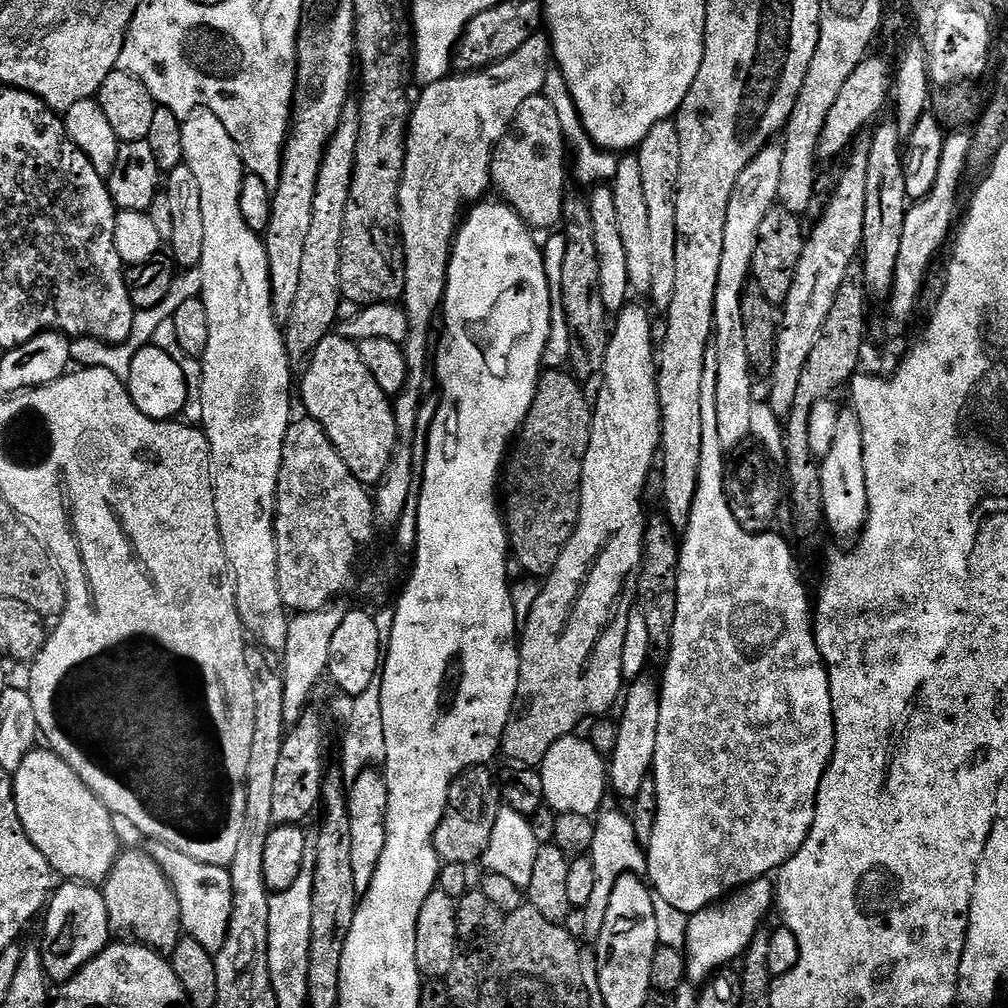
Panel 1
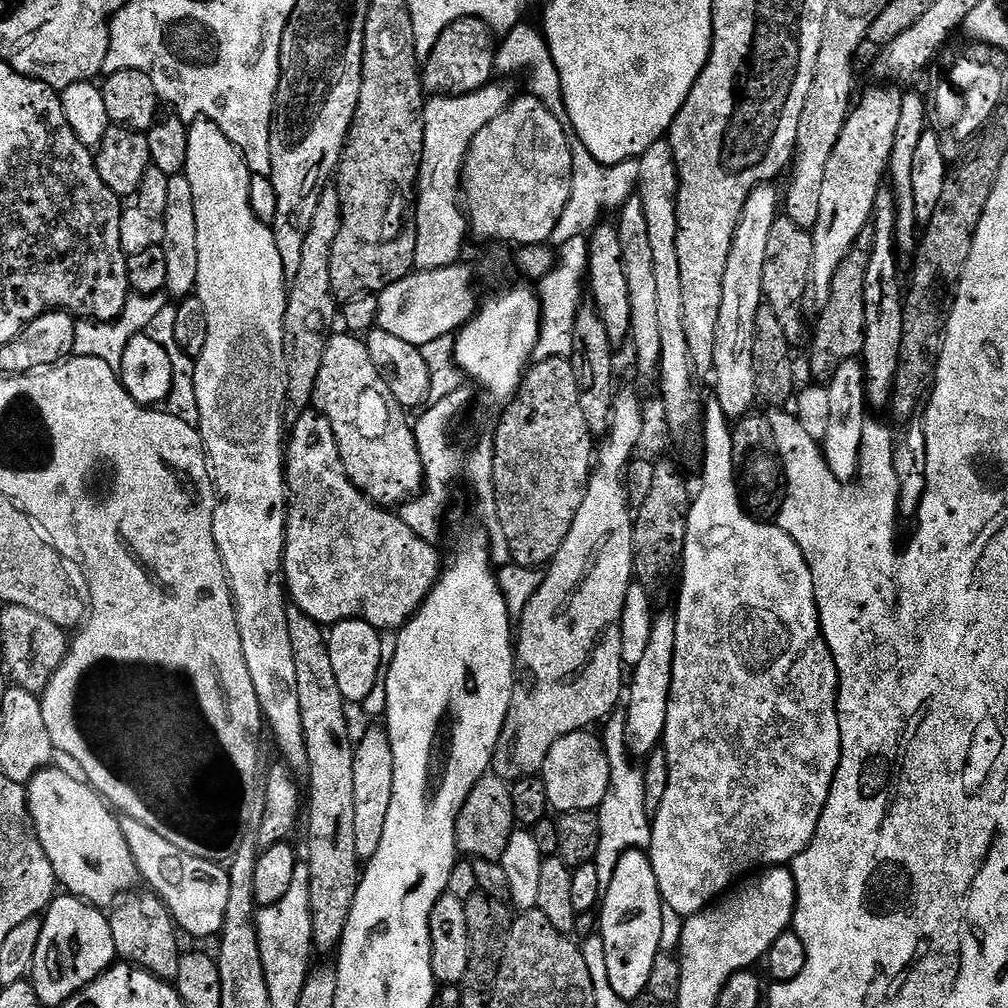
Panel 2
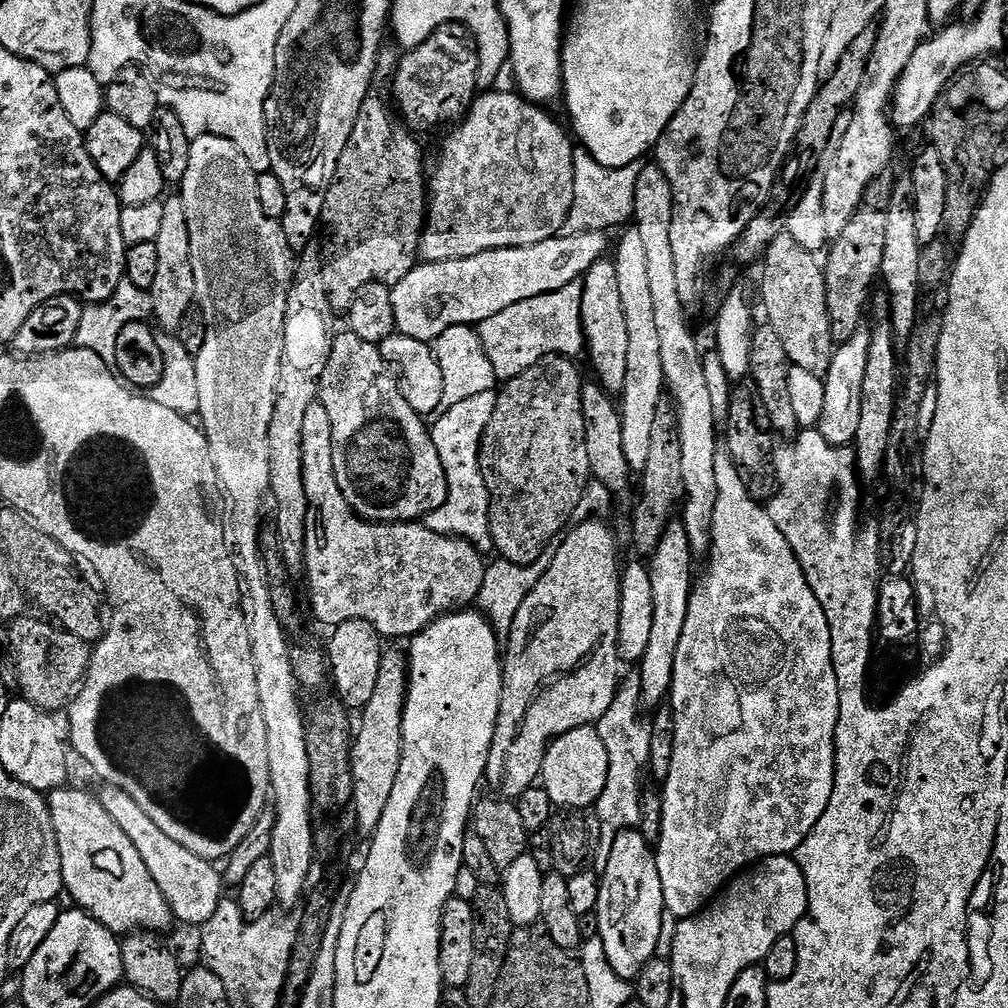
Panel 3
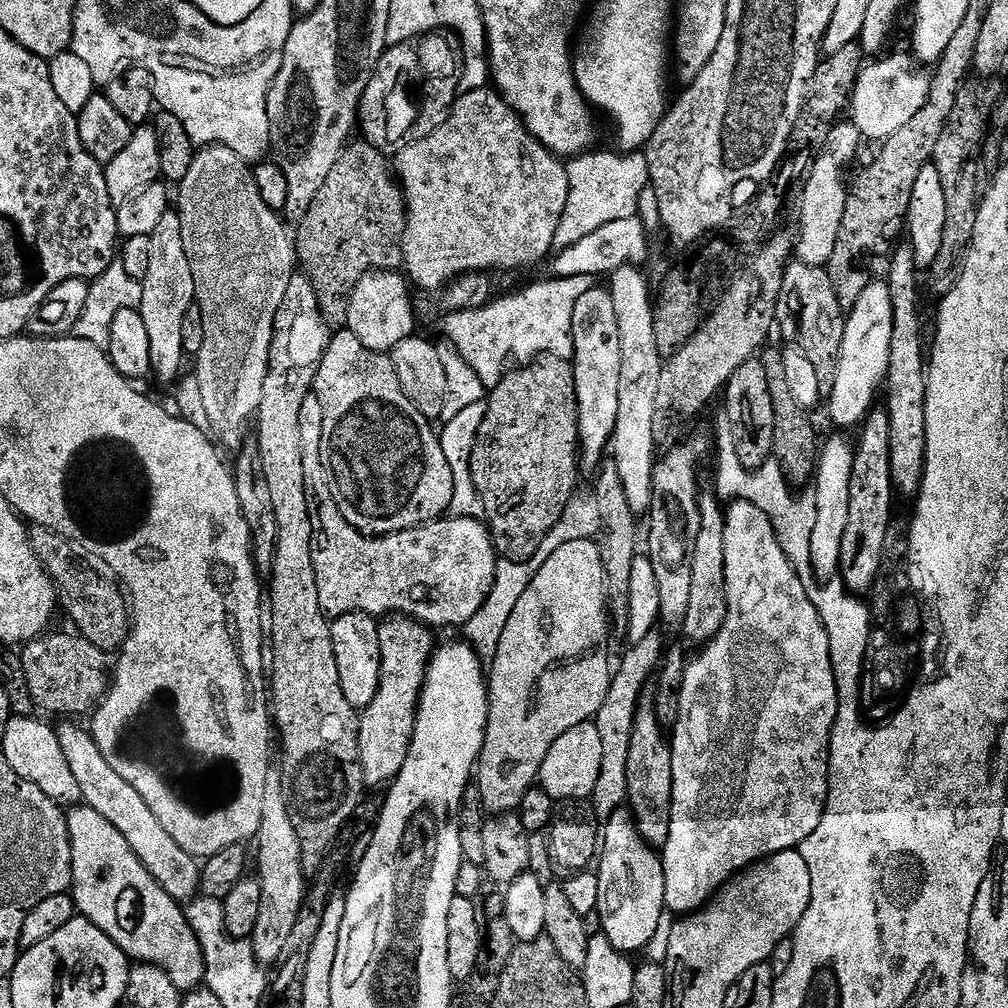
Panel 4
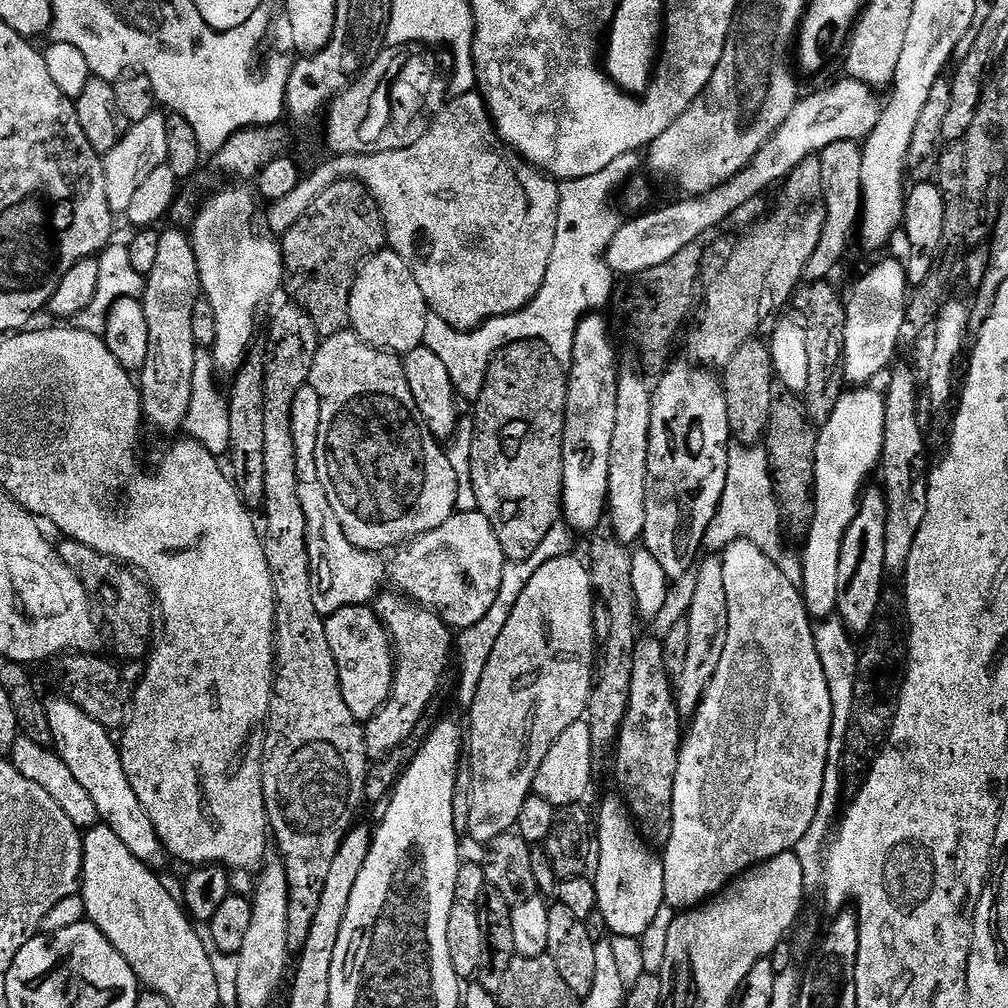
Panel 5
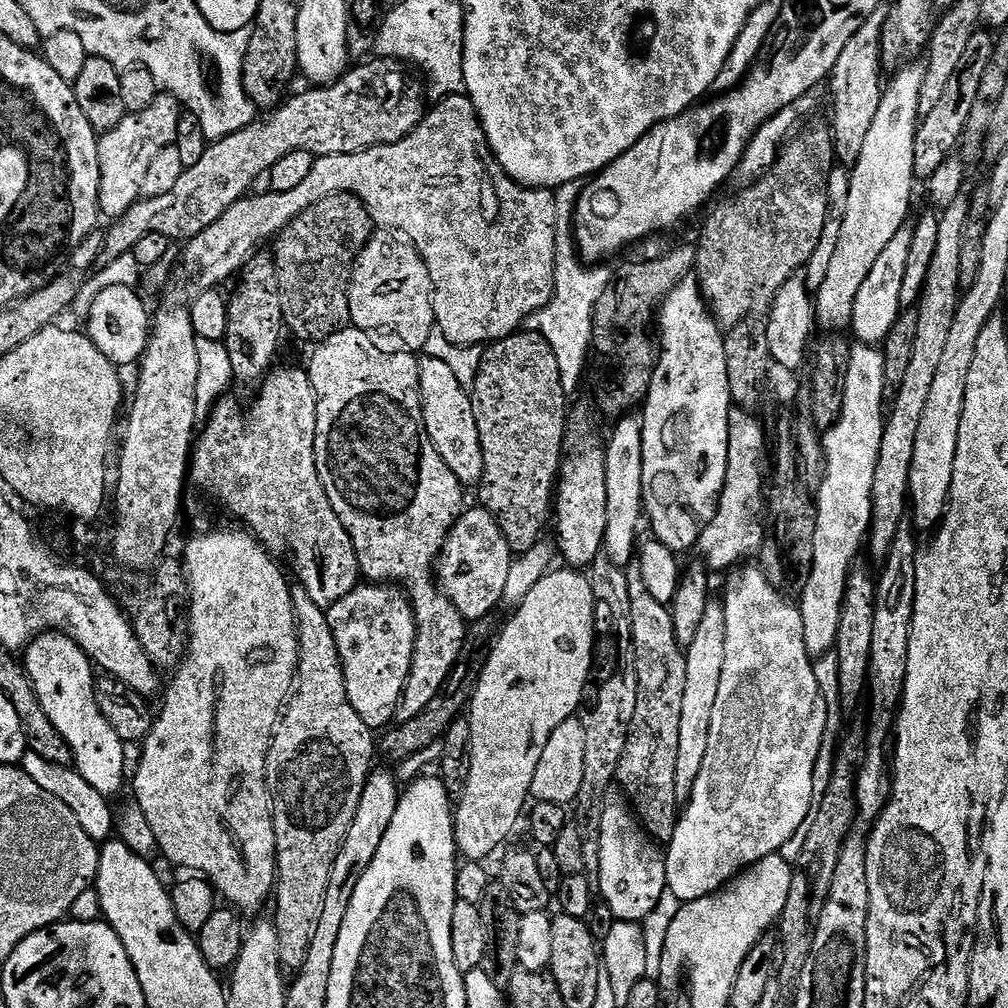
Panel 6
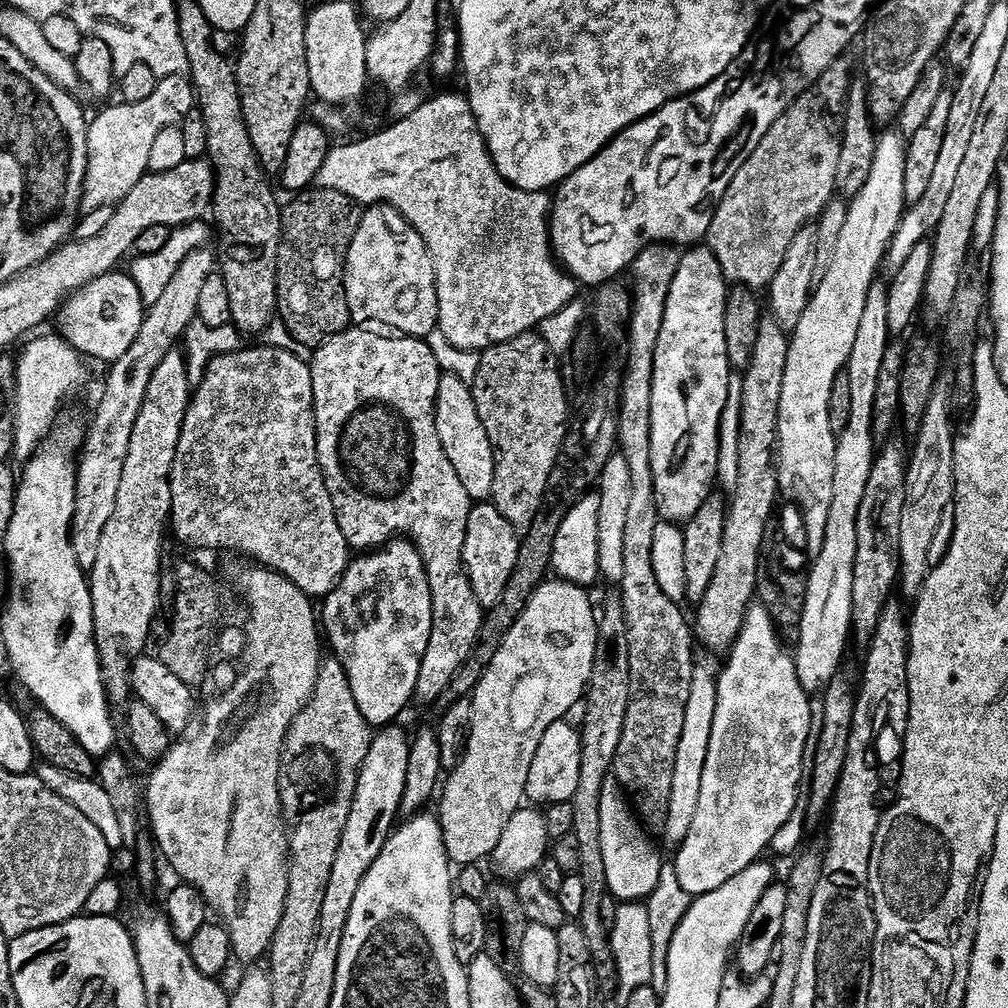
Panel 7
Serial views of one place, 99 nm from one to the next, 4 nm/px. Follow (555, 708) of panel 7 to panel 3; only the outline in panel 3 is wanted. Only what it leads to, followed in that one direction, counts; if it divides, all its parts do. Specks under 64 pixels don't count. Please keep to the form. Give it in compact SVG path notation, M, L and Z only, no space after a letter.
M596 518L585 519L578 525L580 526L574 532L569 531L559 541L559 548L557 554L554 555L553 562L551 562L548 569L542 572L541 580L534 586L526 600L522 602L522 606L518 608L513 628L506 639L506 651L502 656L504 689L502 690L498 722L494 730L494 742L490 746L490 754L488 755L488 771L486 773L486 784L489 784L496 791L493 793L500 798L515 798L524 793L527 788L533 787L541 779L544 770L544 755L549 746L552 745L552 741L575 728L586 728L595 725L606 714L606 710L610 709L610 704L614 702L616 690L621 683L622 671L620 672L620 667L622 667L622 661L620 658L620 643L618 642L618 626L620 625L622 560L616 557L616 536L604 525L604 522Z

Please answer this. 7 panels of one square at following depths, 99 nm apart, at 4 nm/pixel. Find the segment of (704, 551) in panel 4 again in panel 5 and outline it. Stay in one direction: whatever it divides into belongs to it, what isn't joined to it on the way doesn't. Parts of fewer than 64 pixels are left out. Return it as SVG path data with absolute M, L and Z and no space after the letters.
M716 554L705 555L694 571L698 583L694 590L694 602L690 602L686 617L692 635L692 652L686 658L682 675L674 679L676 705L684 718L691 718L696 713L714 674L718 674L718 662L722 662L722 650L726 650L726 634L730 626L723 559Z

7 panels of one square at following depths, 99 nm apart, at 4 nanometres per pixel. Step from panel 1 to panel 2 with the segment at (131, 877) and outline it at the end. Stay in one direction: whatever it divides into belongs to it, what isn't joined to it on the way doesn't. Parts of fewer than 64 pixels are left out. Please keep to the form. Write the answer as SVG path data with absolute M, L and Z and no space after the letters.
M143 891L136 892L133 896L125 895L125 900L120 905L117 903L108 916L117 957L125 964L135 964L138 968L146 969L160 980L174 982L178 978L178 966L182 955L180 940L176 937L177 922L155 892Z

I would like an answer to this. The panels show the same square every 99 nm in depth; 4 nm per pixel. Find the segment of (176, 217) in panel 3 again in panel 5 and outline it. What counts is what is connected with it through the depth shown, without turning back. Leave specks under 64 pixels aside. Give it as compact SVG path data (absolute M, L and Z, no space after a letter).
M172 226L169 232L160 232L158 242L158 258L154 270L146 278L142 303L148 327L148 353L144 367L138 372L140 402L144 406L144 420L156 432L180 432L187 418L187 410L192 396L192 375L194 374L195 352L194 329L190 326L190 318L194 318L194 306L202 298L198 262L194 258L192 242L187 231Z

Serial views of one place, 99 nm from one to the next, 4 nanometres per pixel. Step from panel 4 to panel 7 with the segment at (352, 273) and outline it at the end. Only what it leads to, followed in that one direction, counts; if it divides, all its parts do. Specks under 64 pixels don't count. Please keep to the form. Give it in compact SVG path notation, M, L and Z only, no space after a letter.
M312 190L307 194L297 195L287 205L282 208L282 215L280 217L280 225L284 227L282 234L282 242L278 250L278 294L276 295L276 302L278 305L278 320L284 325L284 328L289 332L290 336L295 340L297 345L304 345L308 349L315 350L320 345L325 344L330 338L334 338L338 334L349 331L352 324L352 315L350 314L350 306L346 298L346 286L344 285L344 267L346 266L346 258L350 250L350 242L354 242L354 234L360 225L360 218L362 215L361 209L350 199L337 192L325 192L323 190Z

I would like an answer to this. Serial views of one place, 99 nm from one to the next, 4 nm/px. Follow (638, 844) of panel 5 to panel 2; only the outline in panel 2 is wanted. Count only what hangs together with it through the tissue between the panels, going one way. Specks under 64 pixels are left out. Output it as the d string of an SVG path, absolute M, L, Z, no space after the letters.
M635 850L622 854L609 889L602 893L602 907L598 912L598 933L605 943L610 986L615 994L626 1001L636 1000L648 991L650 969L654 967L654 958L661 951L664 906L649 853Z

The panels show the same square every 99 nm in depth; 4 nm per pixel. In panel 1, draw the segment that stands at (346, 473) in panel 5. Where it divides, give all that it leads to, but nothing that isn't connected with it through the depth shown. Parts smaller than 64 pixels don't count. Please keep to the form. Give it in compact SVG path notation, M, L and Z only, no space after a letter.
M329 334L318 342L318 346L312 352L307 361L308 369L304 372L304 377L298 380L298 396L304 399L304 408L311 419L316 420L322 430L330 438L330 442L338 450L338 454L350 466L354 478L358 478L365 486L375 486L386 474L390 466L392 456L398 447L398 437L396 434L396 423L394 422L393 401L374 382L374 374L366 370L366 366L360 357L360 349L353 341L347 340L339 334Z

